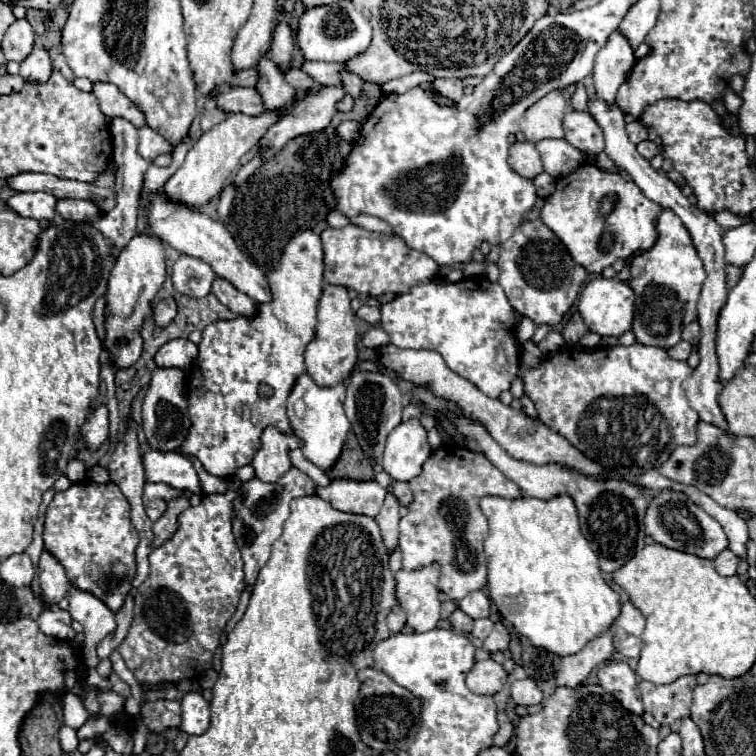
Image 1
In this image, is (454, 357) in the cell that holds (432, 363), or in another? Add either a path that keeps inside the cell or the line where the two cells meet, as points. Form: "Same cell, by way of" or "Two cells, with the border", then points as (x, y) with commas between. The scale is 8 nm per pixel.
Two cells, with the border (390, 344), (401, 349), (436, 351), (445, 360), (447, 367), (452, 372), (470, 381), (485, 395), (499, 398)

